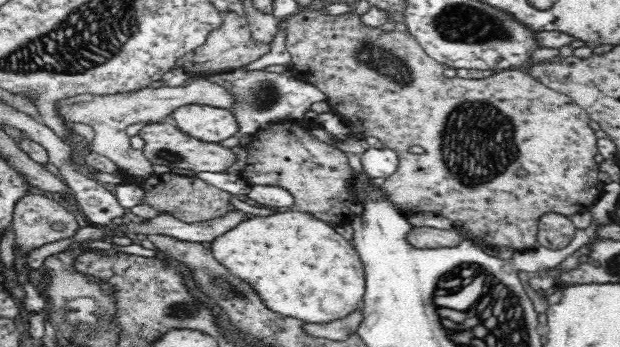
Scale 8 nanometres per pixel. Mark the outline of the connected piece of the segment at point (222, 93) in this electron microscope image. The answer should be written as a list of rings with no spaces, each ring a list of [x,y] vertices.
[[[193,77],[189,79],[187,85],[181,87],[159,87],[159,89],[141,89],[133,93],[119,93],[119,95],[79,95],[75,101],[59,101],[57,103],[57,113],[71,123],[85,123],[93,127],[95,131],[95,141],[91,145],[91,153],[99,153],[107,159],[111,159],[115,165],[119,165],[127,175],[133,175],[135,179],[145,179],[153,173],[153,163],[145,157],[143,149],[133,149],[131,139],[125,133],[129,125],[135,123],[157,123],[163,121],[165,117],[173,115],[175,109],[183,105],[211,105],[219,109],[231,109],[235,103],[233,93],[229,93],[225,87],[211,83],[205,77]]]

